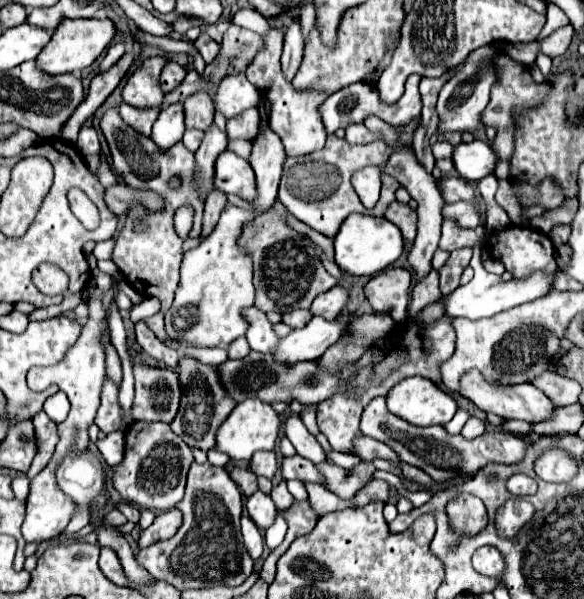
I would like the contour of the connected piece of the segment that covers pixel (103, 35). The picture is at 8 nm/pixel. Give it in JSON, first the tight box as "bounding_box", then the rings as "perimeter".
{"bounding_box":[37,18,115,74],"perimeter":[[[75,18],[75,20],[63,20],[55,32],[51,42],[41,50],[37,58],[37,66],[47,74],[67,74],[77,72],[87,66],[91,66],[99,54],[111,44],[115,38],[115,24],[109,18]]]}

